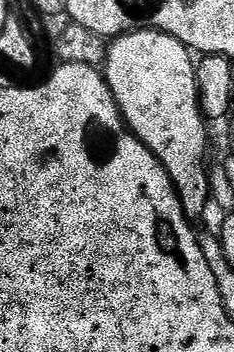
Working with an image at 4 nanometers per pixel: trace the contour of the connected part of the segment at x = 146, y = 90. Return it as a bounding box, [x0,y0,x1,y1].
[105,28,210,220]

